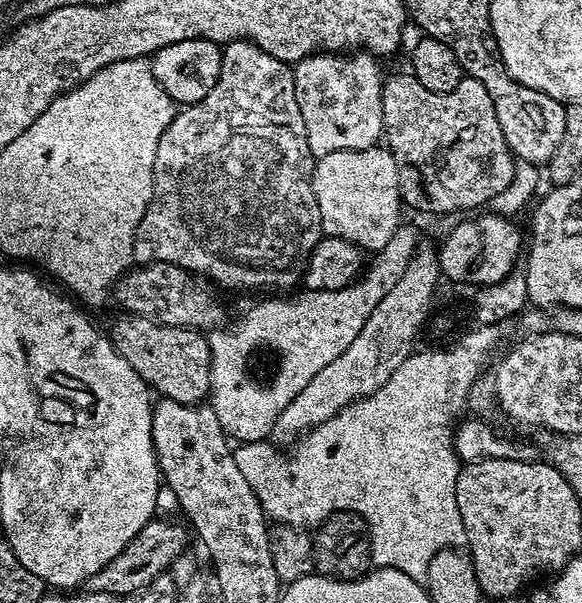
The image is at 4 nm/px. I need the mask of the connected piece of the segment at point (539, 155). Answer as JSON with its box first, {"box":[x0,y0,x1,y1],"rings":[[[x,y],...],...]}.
{"box":[486,49,565,167],"rings":[[[490,49],[490,53],[494,53],[494,61],[498,61],[498,69],[490,73],[490,85],[486,87],[493,106],[496,107],[496,119],[500,122],[500,129],[510,152],[521,162],[532,163],[537,167],[547,164],[565,134],[565,104],[534,88],[524,87],[523,84],[512,79],[499,49]]]}

